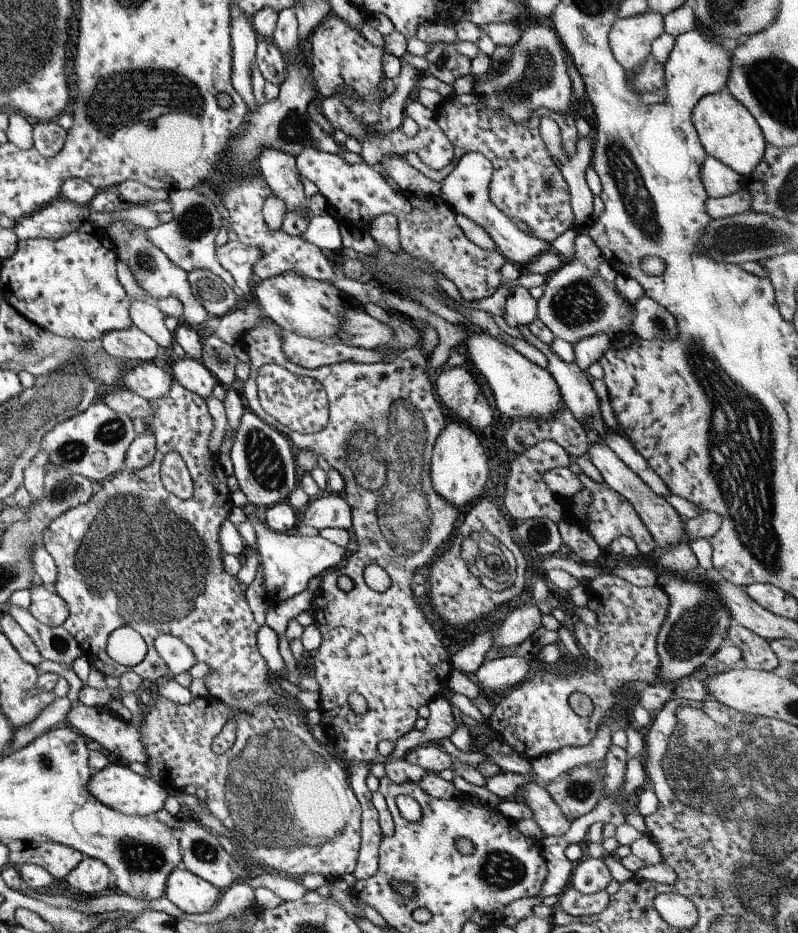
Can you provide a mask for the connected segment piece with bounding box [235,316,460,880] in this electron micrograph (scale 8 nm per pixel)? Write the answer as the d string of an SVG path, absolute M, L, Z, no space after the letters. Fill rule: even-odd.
M263 316L263 320L259 321L255 326L244 330L243 334L239 337L239 342L235 343L241 347L241 350L243 350L245 354L247 354L247 358L249 360L248 365L250 371L248 373L247 379L243 381L243 386L241 386L241 394L243 395L243 398L245 398L245 404L247 404L246 408L249 411L252 411L252 413L255 414L259 420L262 420L265 424L273 427L277 432L285 435L289 440L291 440L291 442L293 442L293 446L295 446L295 448L306 448L310 451L313 451L316 455L319 454L319 456L321 456L321 458L327 462L331 469L335 469L341 475L341 478L343 478L344 482L344 489L341 492L341 496L345 499L345 502L349 505L350 508L350 517L352 520L352 527L350 528L352 534L351 552L347 558L347 562L345 562L345 566L339 566L339 568L333 568L333 572L327 572L327 574L321 578L321 582L317 589L315 589L312 593L309 614L312 615L312 622L320 632L321 642L319 643L319 646L315 651L315 655L313 656L313 670L311 671L310 675L314 676L318 684L317 710L320 713L320 720L318 724L321 726L321 728L323 728L323 732L325 732L328 742L333 745L333 750L337 752L337 756L339 756L339 758L345 762L346 767L344 768L348 774L347 778L350 789L353 791L357 802L359 802L359 850L356 858L356 863L351 874L356 878L356 880L366 879L369 878L372 874L376 873L378 865L377 849L381 840L380 828L379 824L377 824L378 814L375 810L375 807L373 806L373 803L371 802L372 792L370 792L365 787L365 778L369 772L370 765L380 760L376 747L377 743L382 740L390 740L395 742L397 738L403 736L403 734L407 734L407 732L412 730L413 722L418 718L418 708L426 705L433 697L435 697L437 694L441 694L445 688L447 688L447 679L449 678L451 671L450 655L443 647L443 645L441 645L441 642L437 639L435 632L433 629L431 629L431 626L429 623L427 623L427 620L425 620L425 616L421 613L419 606L415 604L415 600L413 600L413 595L410 589L411 576L417 571L424 571L427 565L435 558L435 554L437 554L437 548L439 548L439 546L441 546L441 544L443 544L447 538L452 536L451 532L453 532L454 529L453 522L457 520L458 516L460 516L460 511L458 508L453 506L451 503L448 503L440 494L437 494L437 492L433 490L430 481L430 456L432 455L432 448L435 439L437 438L439 432L441 432L441 429L445 424L445 420L443 419L443 415L441 415L439 403L437 402L437 399L435 399L435 394L433 394L433 386L431 386L431 382L429 382L429 376L427 375L426 359L428 357L423 354L419 345L405 349L394 359L381 361L378 363L363 364L344 362L335 363L332 365L323 365L322 367L317 367L316 369L304 369L303 367L297 366L295 363L290 363L286 360L285 353L282 351L282 329L273 323L269 317L265 316ZM271 363L283 365L284 368L292 371L295 374L303 374L305 376L313 377L315 381L323 386L326 392L326 397L328 398L328 419L326 425L322 427L321 430L318 430L314 434L300 435L296 431L290 430L286 426L280 424L273 417L267 415L263 409L261 409L259 401L257 401L255 377L257 376L257 370L259 370L263 364ZM367 564L376 564L377 566L383 568L385 572L387 572L390 578L389 588L386 588L384 591L378 593L374 590L371 590L365 584L365 582L363 582L362 572ZM341 574L348 576L352 582L352 588L348 592L344 592L336 586L335 580L337 580L337 576L341 576ZM352 692L361 694L361 696L363 696L365 699L367 709L363 716L355 716L355 714L353 714L347 705L347 696L349 696L349 694Z

